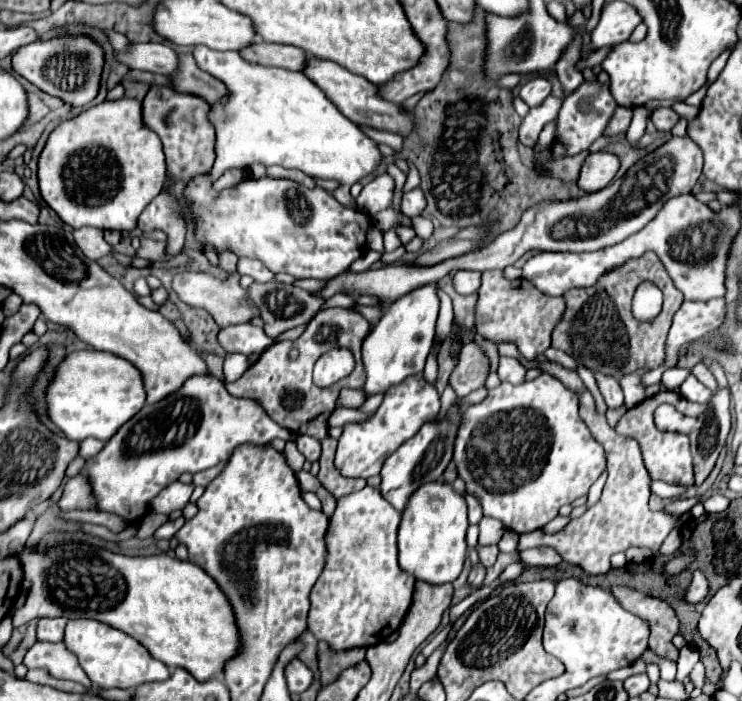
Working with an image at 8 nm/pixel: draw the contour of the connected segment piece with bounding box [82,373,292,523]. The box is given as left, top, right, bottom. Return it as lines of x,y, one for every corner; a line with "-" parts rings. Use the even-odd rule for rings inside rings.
194,375
186,379
186,385
182,385
174,395
154,403
154,405
144,405
126,425
118,429
118,433
106,443
106,447
92,459
86,461
84,473
90,477
94,495
98,497
98,509
116,513
120,515
126,523
134,523
140,515
146,515
148,503
166,487
168,483
178,481
182,473
198,473
204,469
210,469
218,465
220,461
228,461
230,455
234,453
236,447
240,445
264,445
272,439
284,439
290,441
292,433
278,427
262,405
256,399
238,399
232,397
224,383
216,379
214,375

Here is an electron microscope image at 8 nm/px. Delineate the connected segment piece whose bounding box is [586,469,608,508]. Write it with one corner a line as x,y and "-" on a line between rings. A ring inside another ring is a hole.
606,469
604,473
602,473
602,475
597,479
597,481
590,488
587,502
586,502
587,508
592,507
600,499
604,484
607,479
607,475
608,473

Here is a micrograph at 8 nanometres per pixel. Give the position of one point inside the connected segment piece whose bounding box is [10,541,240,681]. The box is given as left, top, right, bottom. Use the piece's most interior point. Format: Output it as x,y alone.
172,607

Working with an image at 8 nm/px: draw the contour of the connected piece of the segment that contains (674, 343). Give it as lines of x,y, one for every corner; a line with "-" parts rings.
710,299
710,301
698,301
698,303
683,301
682,307
674,315
674,323
668,333
664,365
650,371
644,377
644,383
646,385
660,383
662,373
676,366
678,349
684,343
704,337
710,331
714,331
716,327
720,327
722,319
724,319
724,299

